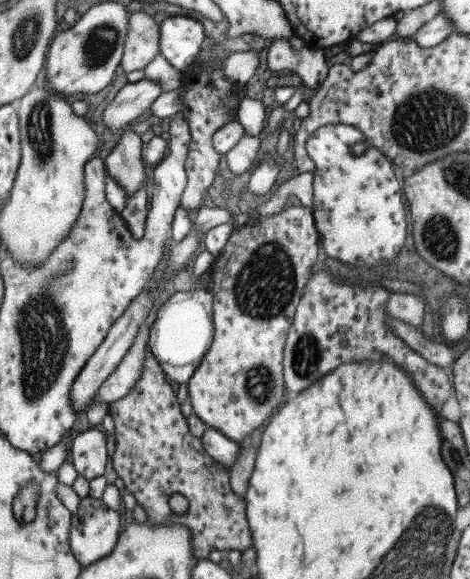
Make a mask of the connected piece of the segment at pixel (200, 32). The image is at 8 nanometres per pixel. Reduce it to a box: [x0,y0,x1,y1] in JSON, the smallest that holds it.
[159,16,205,68]

